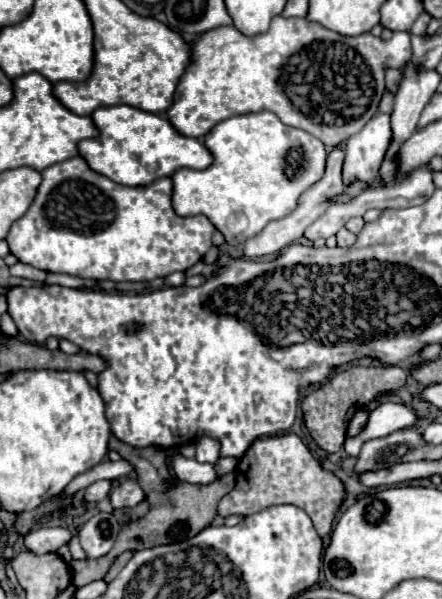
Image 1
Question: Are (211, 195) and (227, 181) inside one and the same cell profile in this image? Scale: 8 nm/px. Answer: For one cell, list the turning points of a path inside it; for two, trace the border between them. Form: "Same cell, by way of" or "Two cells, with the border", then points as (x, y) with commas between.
Same cell, by way of (225, 193)

